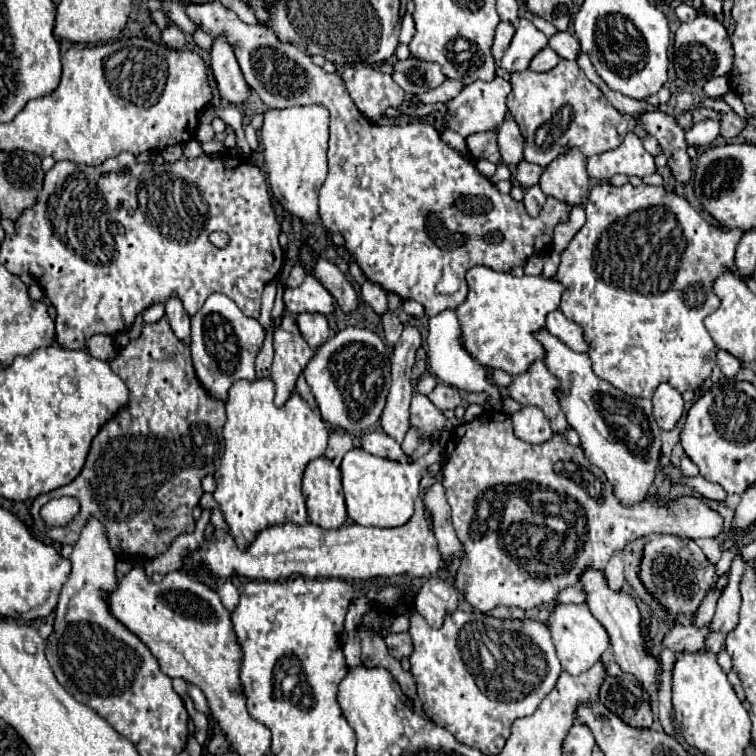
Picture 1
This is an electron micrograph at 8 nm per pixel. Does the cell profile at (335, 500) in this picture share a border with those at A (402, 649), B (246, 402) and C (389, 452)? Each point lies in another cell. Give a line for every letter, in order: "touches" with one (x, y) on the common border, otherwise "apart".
A: apart
B: touches (301, 486)
C: apart

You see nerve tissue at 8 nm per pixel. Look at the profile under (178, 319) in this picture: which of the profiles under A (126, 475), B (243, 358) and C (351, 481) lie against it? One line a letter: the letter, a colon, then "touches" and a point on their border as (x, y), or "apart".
A: touches (173, 330)
B: touches (190, 330)
C: apart

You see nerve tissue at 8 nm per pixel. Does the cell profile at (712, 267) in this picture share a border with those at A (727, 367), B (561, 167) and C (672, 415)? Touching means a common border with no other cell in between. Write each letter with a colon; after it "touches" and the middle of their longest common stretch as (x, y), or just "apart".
A: touches (716, 357)
B: touches (587, 196)
C: touches (669, 385)

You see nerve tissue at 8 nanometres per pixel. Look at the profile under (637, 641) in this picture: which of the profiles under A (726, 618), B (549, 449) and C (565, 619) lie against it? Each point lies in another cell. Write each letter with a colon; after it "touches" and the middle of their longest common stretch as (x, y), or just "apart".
A: apart
B: touches (587, 568)
C: touches (599, 623)

